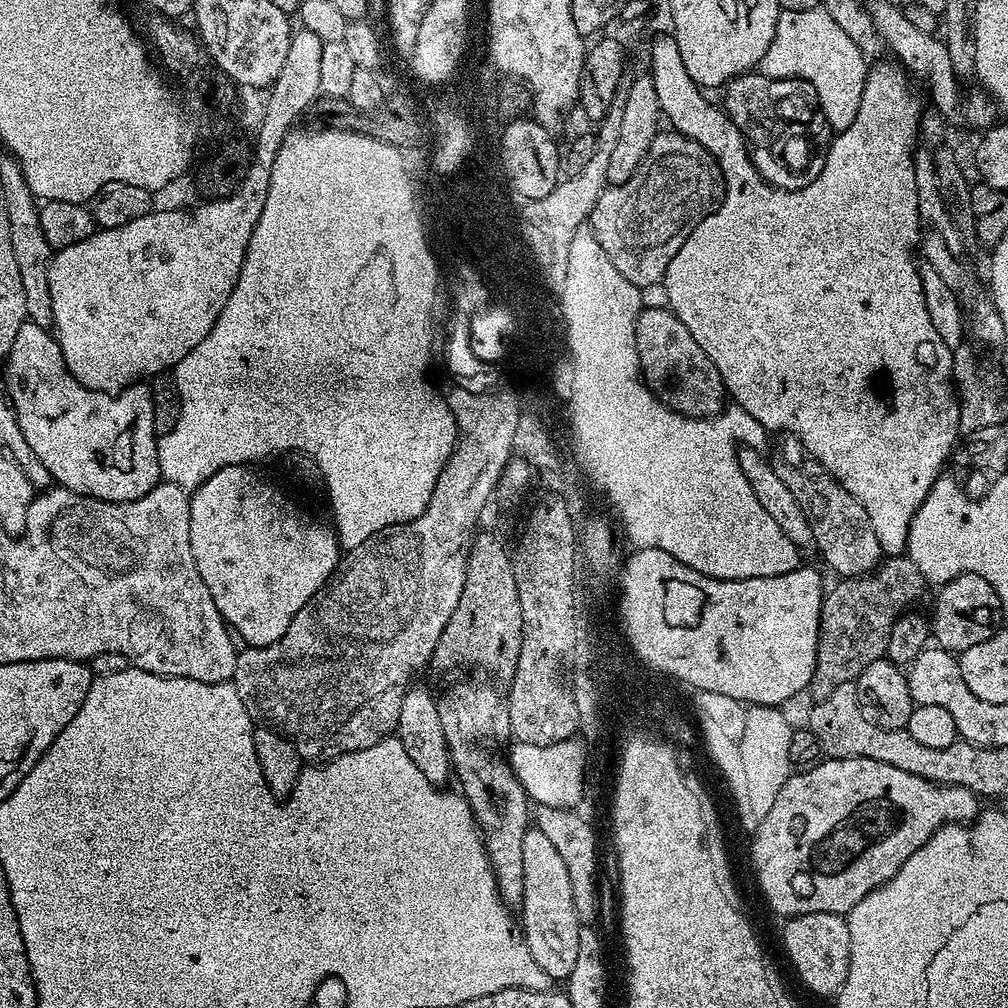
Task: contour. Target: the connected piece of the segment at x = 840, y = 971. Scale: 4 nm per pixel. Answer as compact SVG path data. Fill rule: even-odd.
M811 912L783 921L784 952L800 980L816 996L835 997L848 977L850 930L847 919L838 912Z

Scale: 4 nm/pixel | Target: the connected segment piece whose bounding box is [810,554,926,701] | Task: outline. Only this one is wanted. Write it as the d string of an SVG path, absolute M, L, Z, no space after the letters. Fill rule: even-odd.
M905 554L881 559L878 567L866 576L850 576L835 581L837 584L827 589L824 600L820 603L820 637L816 647L816 669L810 685L813 701L825 700L838 686L849 683L860 676L870 662L881 659L888 651L890 630L899 616L924 592L926 581L924 575L914 566L914 562Z

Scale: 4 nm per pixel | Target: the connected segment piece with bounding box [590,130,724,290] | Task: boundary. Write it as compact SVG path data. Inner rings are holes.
M661 130L656 133L646 158L634 170L626 182L605 187L598 198L590 217L590 231L598 238L598 246L606 250L606 258L618 266L622 278L634 282L642 290L651 284L659 285L664 279L674 254L682 250L682 242L715 210L724 200L724 175L720 163L697 140L683 136L675 130Z

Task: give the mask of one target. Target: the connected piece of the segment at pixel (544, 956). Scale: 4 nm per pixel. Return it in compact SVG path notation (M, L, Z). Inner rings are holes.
M529 827L526 838L522 838L522 890L524 891L524 928L522 939L527 955L538 962L554 982L564 982L577 961L578 934L582 921L574 910L574 890L570 890L570 874L566 870L566 862L562 862L562 854L558 854L558 846L550 843L550 838L542 834L538 827Z

